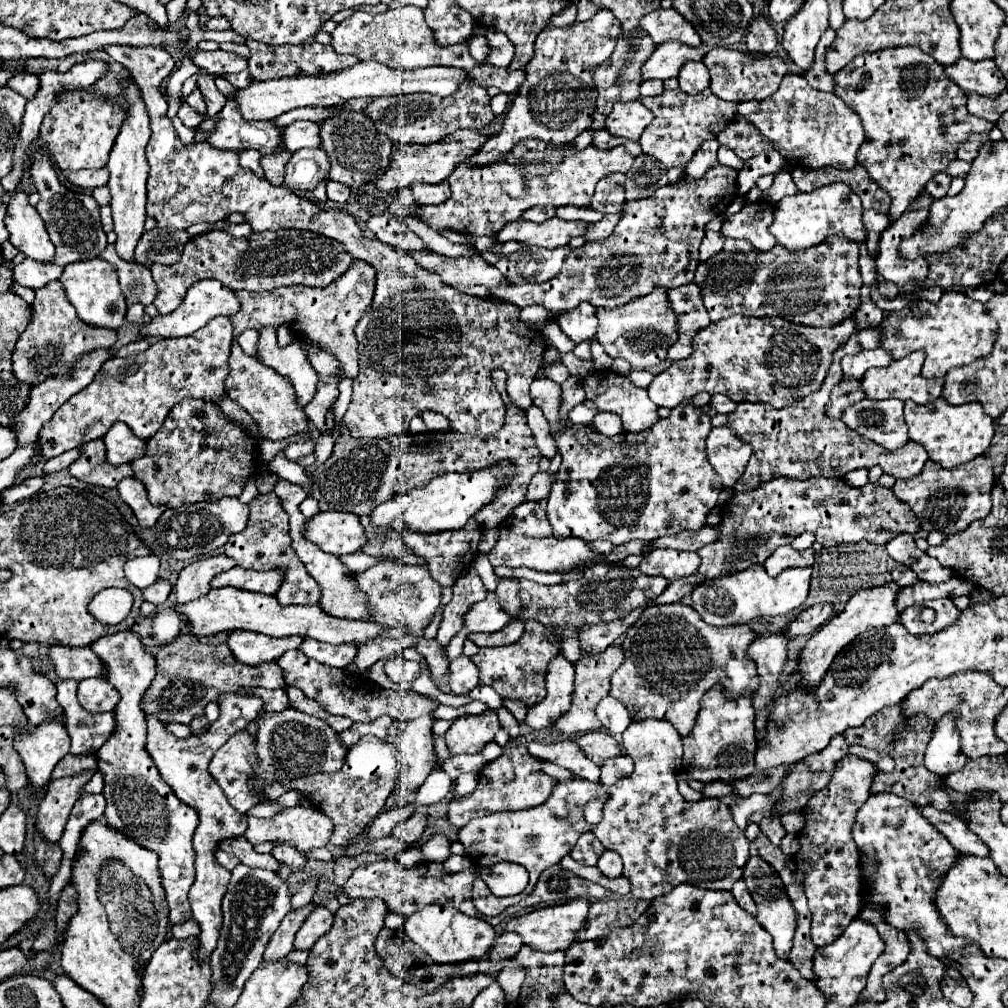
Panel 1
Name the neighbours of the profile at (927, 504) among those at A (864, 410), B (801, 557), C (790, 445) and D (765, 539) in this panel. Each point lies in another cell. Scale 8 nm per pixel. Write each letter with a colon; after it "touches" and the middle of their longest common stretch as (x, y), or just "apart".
A: apart
B: apart
C: touches (913, 476)
D: touches (908, 505)

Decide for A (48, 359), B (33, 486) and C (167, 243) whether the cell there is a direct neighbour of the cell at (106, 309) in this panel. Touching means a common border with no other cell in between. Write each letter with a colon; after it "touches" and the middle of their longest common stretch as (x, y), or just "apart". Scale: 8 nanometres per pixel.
A: touches (77, 315)
B: apart
C: apart

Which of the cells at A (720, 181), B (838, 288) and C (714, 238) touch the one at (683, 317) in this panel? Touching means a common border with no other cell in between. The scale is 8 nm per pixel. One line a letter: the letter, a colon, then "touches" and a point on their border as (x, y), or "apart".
A: touches (680, 286)
B: touches (702, 300)
C: apart

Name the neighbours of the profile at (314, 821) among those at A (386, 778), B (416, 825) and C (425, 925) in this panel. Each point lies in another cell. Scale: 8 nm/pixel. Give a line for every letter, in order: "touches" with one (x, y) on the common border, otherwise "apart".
A: touches (329, 818)
B: apart
C: apart

